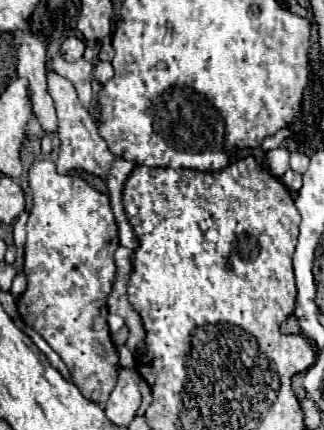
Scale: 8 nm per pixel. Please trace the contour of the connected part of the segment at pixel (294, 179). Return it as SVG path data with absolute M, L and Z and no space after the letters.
M288 169L284 173L283 179L289 189L298 191L302 187L302 175L295 173L292 169Z

